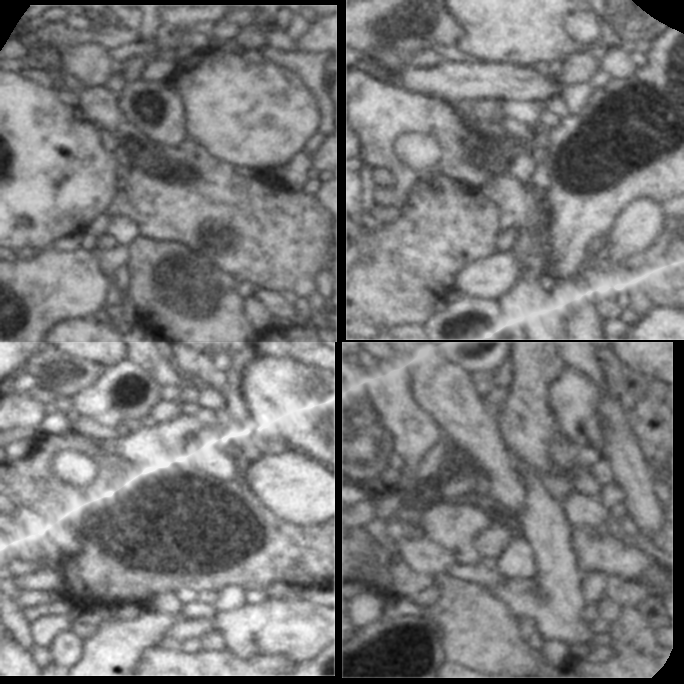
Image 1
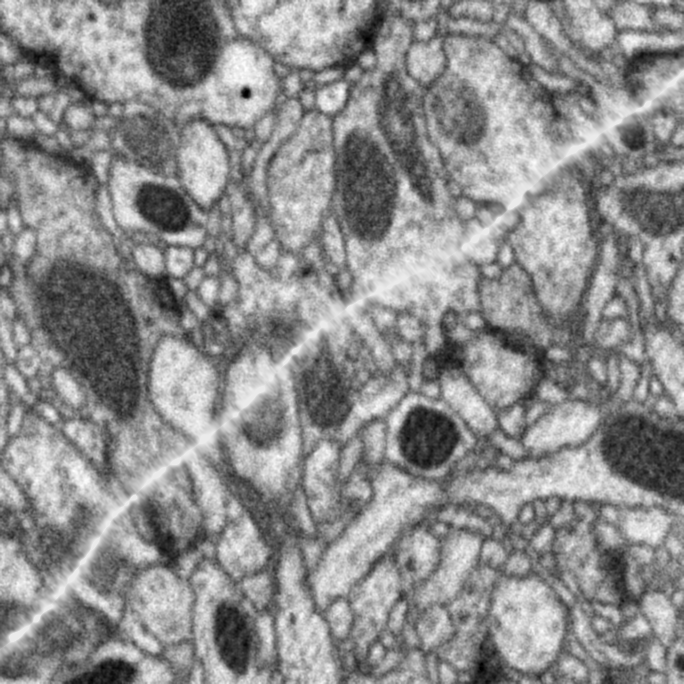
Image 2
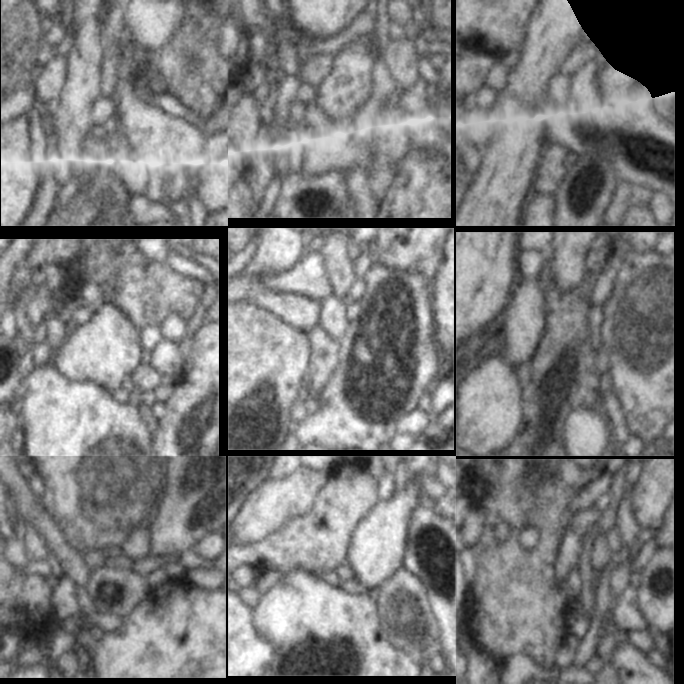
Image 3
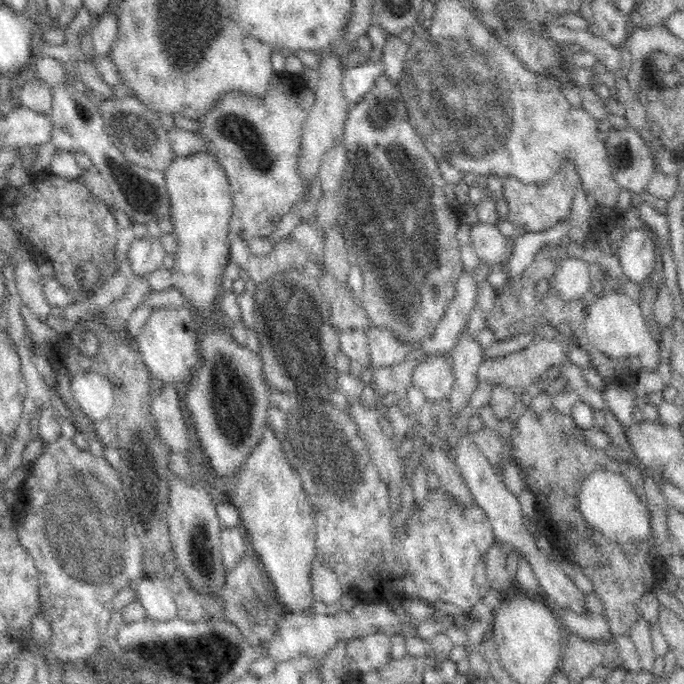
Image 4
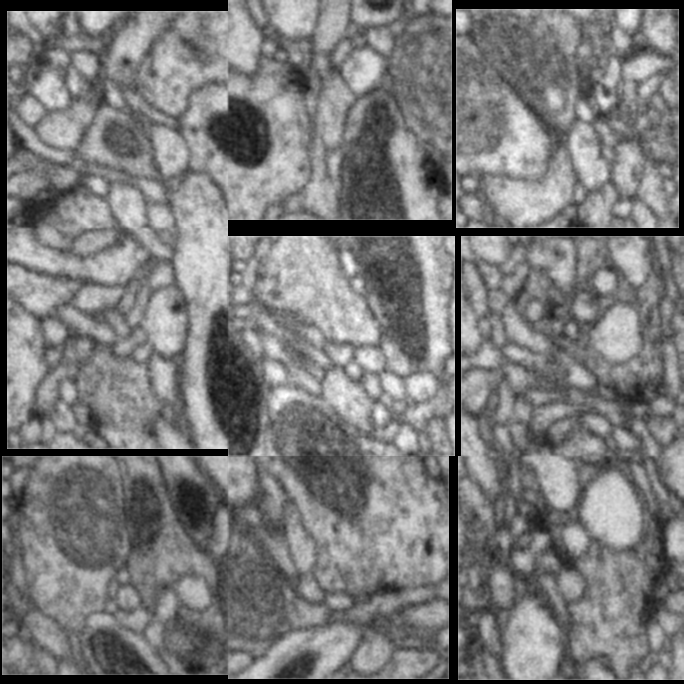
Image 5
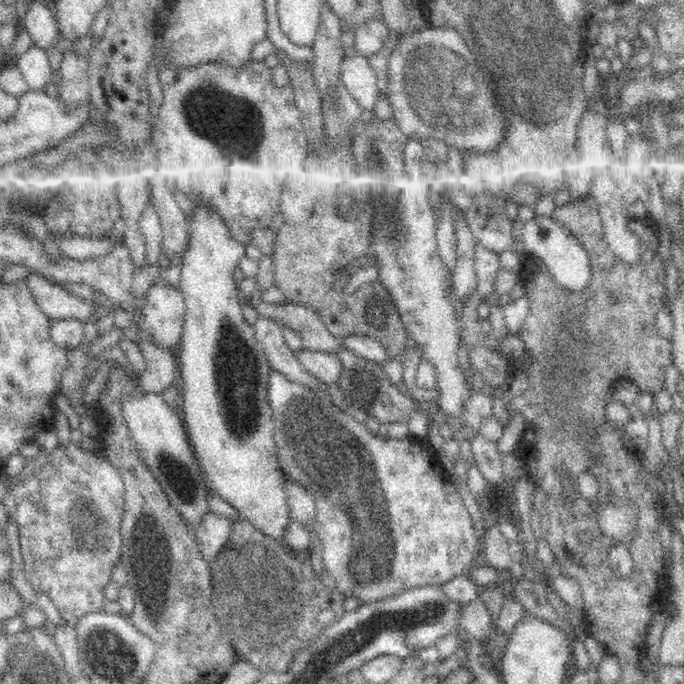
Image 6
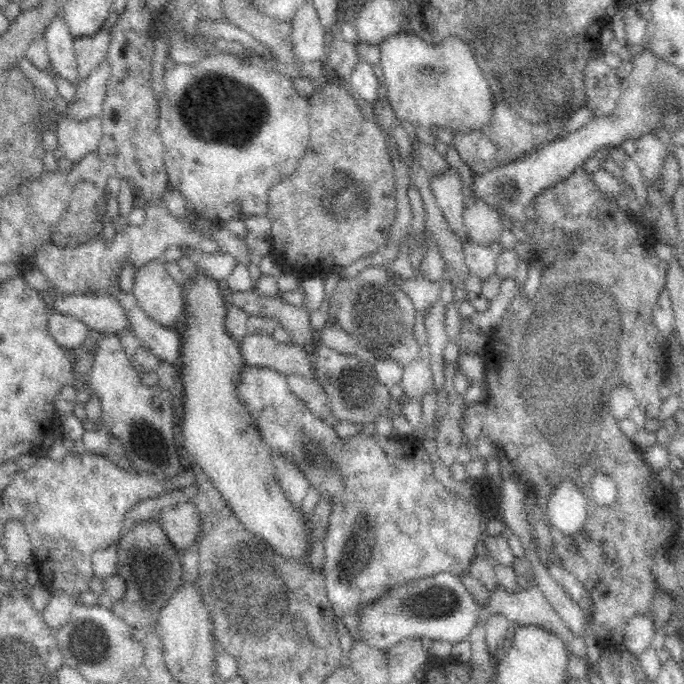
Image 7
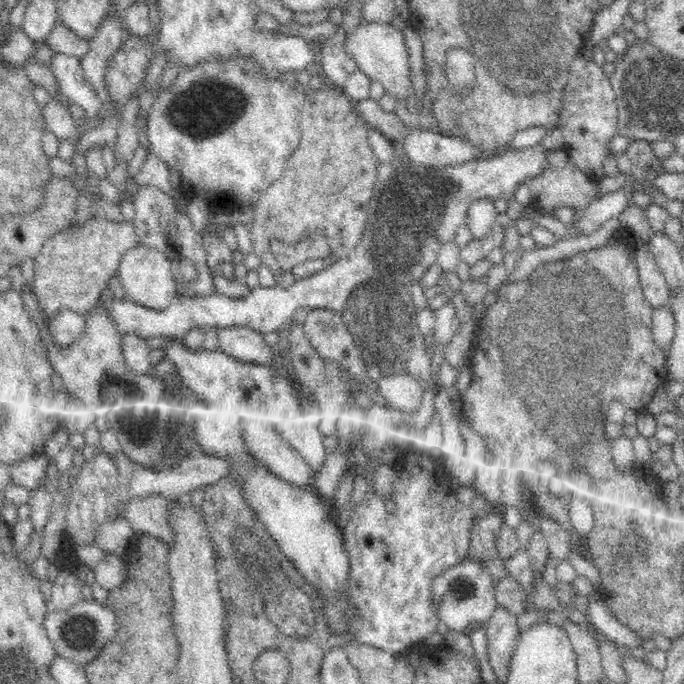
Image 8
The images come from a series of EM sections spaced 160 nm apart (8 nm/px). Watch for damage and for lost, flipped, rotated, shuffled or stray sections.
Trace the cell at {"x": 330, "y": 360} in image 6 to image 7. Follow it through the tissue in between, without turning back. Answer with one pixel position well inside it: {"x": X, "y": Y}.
{"x": 258, "y": 351}

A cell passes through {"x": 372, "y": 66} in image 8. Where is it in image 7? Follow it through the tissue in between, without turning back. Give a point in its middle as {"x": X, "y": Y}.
{"x": 457, "y": 97}

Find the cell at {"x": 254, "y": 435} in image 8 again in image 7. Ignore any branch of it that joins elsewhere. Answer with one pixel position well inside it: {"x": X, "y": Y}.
{"x": 296, "y": 488}

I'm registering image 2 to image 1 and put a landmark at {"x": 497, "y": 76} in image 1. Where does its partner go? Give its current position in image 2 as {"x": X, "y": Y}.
{"x": 653, "y": 317}

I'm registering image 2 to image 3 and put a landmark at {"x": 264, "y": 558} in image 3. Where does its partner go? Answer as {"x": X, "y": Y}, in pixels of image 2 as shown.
{"x": 291, "y": 110}

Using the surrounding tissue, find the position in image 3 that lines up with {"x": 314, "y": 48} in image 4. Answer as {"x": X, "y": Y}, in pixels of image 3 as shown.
{"x": 216, "y": 599}

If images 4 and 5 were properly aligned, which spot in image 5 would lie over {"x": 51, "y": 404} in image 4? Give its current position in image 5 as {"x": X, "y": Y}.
{"x": 57, "y": 396}

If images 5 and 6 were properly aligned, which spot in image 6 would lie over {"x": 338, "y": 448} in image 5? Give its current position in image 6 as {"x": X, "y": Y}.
{"x": 346, "y": 440}

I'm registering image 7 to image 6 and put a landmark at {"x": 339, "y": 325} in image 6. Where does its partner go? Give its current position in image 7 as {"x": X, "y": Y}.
{"x": 333, "y": 325}

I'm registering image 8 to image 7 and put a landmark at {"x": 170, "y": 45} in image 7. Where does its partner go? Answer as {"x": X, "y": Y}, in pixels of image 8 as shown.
{"x": 164, "y": 44}

